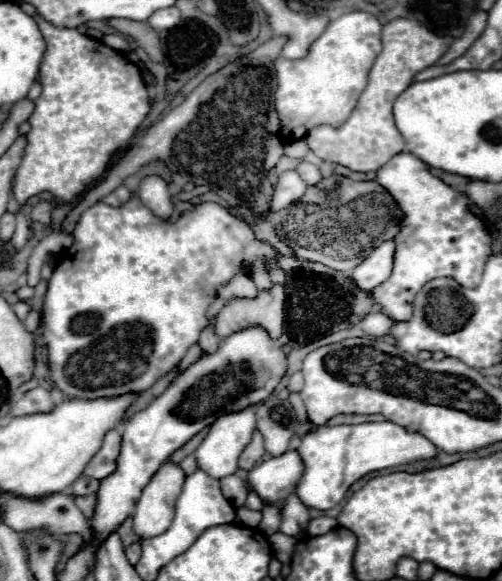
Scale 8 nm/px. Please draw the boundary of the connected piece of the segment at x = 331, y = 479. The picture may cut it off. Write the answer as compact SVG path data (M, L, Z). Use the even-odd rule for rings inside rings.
M365 422L357 426L311 426L297 448L303 460L303 474L297 482L297 496L307 508L329 510L337 506L353 482L367 472L403 466L415 460L433 458L437 448L421 434L409 434L393 422Z

